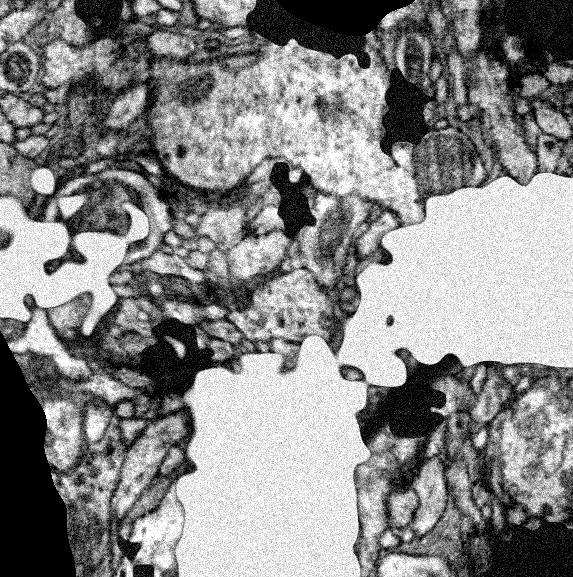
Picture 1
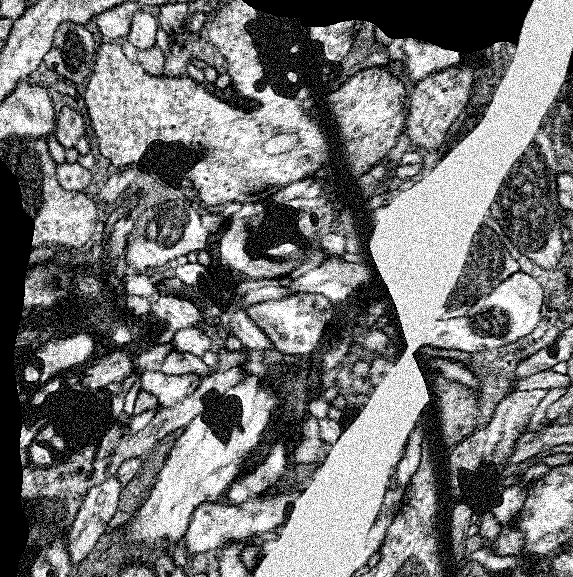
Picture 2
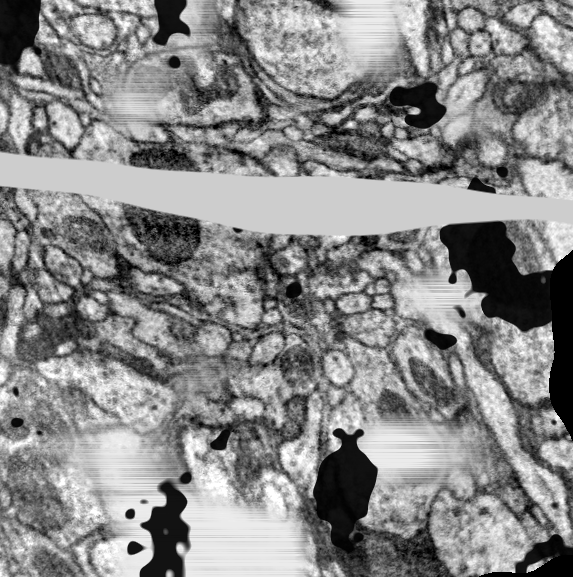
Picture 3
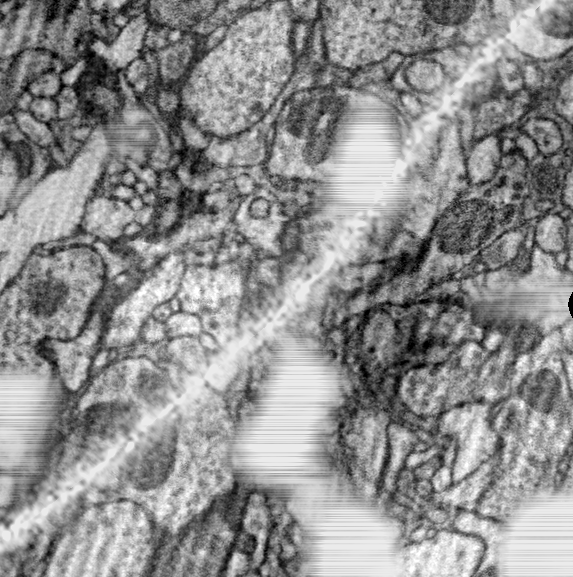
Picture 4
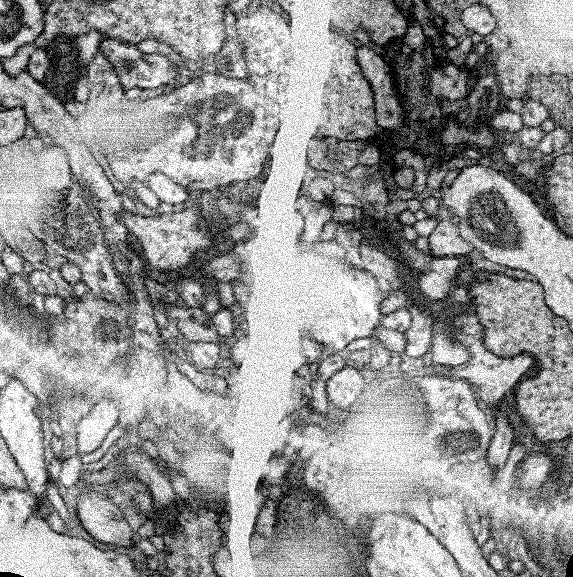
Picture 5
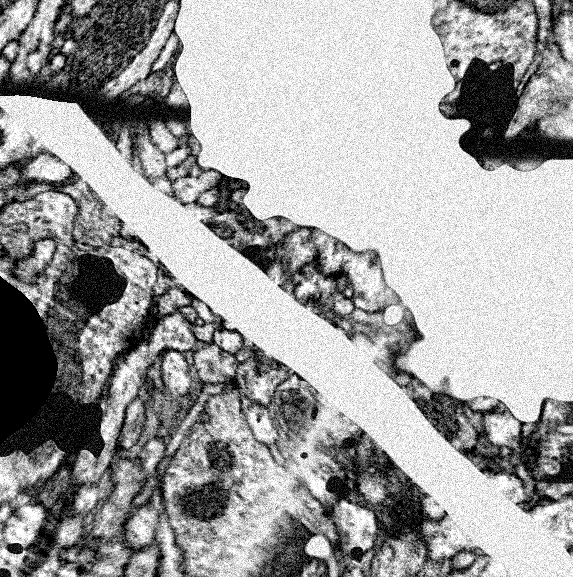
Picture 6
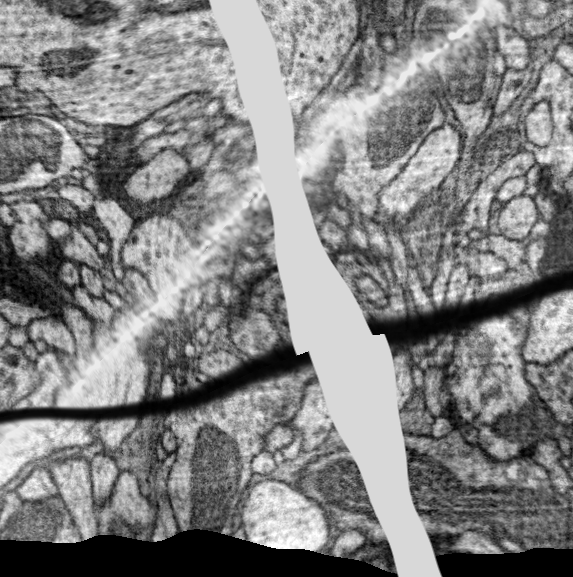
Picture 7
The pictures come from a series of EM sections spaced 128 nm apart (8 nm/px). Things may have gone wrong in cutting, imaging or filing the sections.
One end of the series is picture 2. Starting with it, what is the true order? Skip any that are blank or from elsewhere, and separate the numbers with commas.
2, 7, 1, 5, 4, 3, 6

